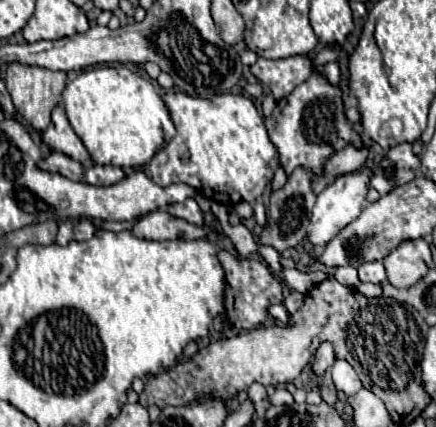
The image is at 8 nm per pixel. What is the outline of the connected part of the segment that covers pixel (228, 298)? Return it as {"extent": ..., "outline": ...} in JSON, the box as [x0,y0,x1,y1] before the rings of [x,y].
{"extent":[218,250,284,330],"outline":[[[220,250],[218,258],[226,272],[224,304],[226,304],[226,316],[228,316],[230,324],[236,326],[238,330],[252,330],[262,324],[268,324],[270,322],[268,308],[272,304],[282,304],[282,300],[284,300],[280,280],[276,280],[272,276],[270,268],[256,258],[238,258],[226,250]]]}

